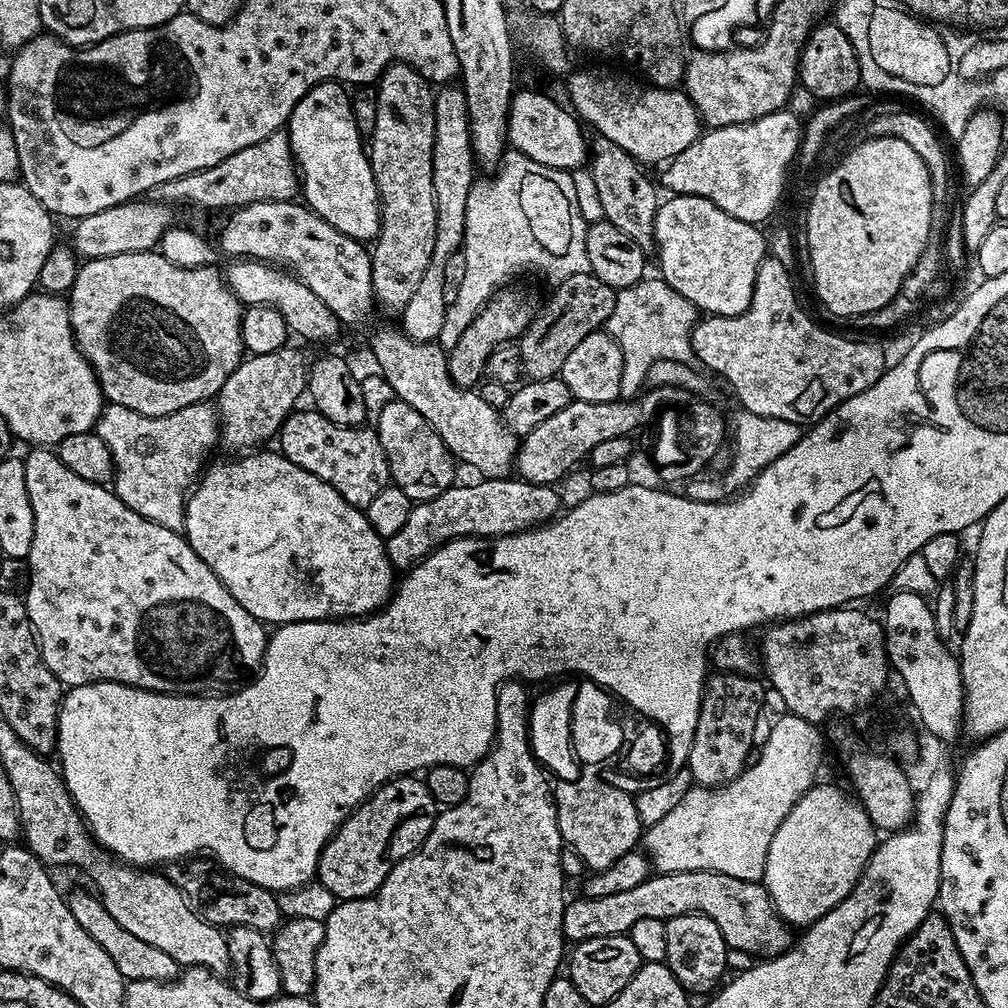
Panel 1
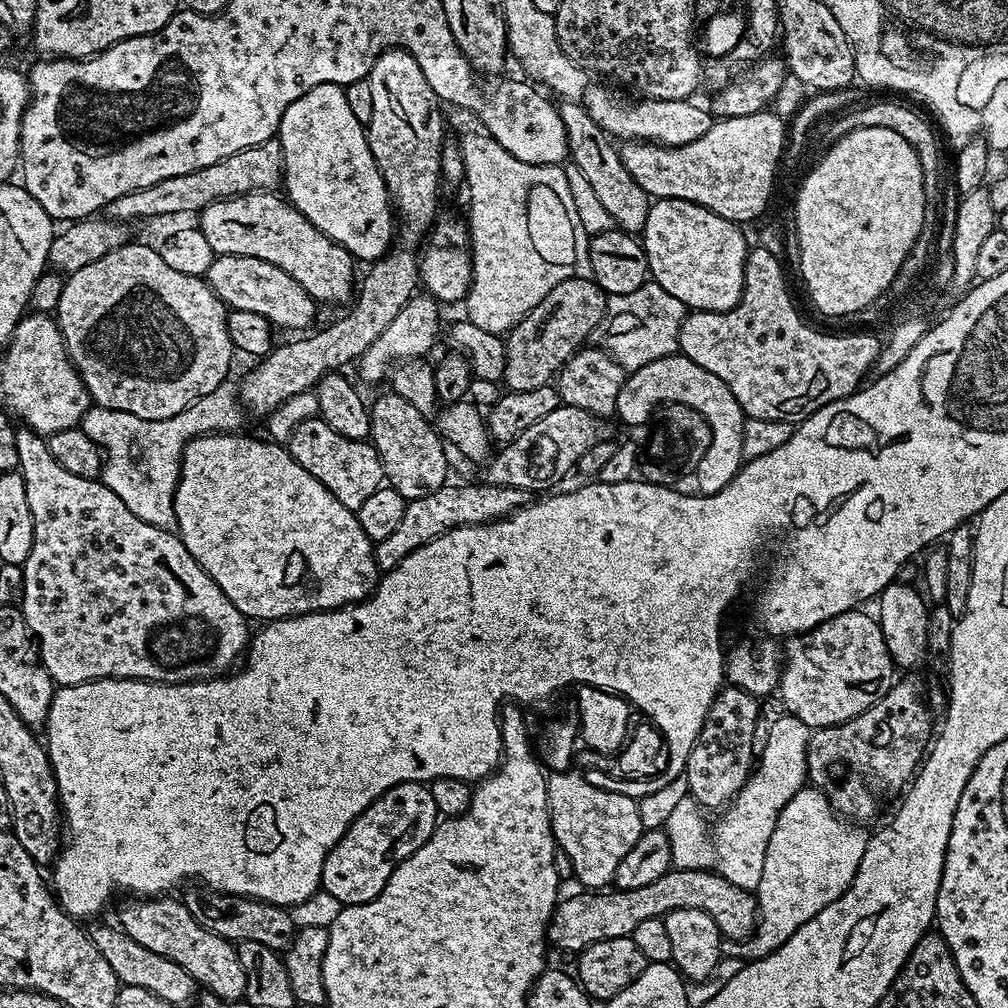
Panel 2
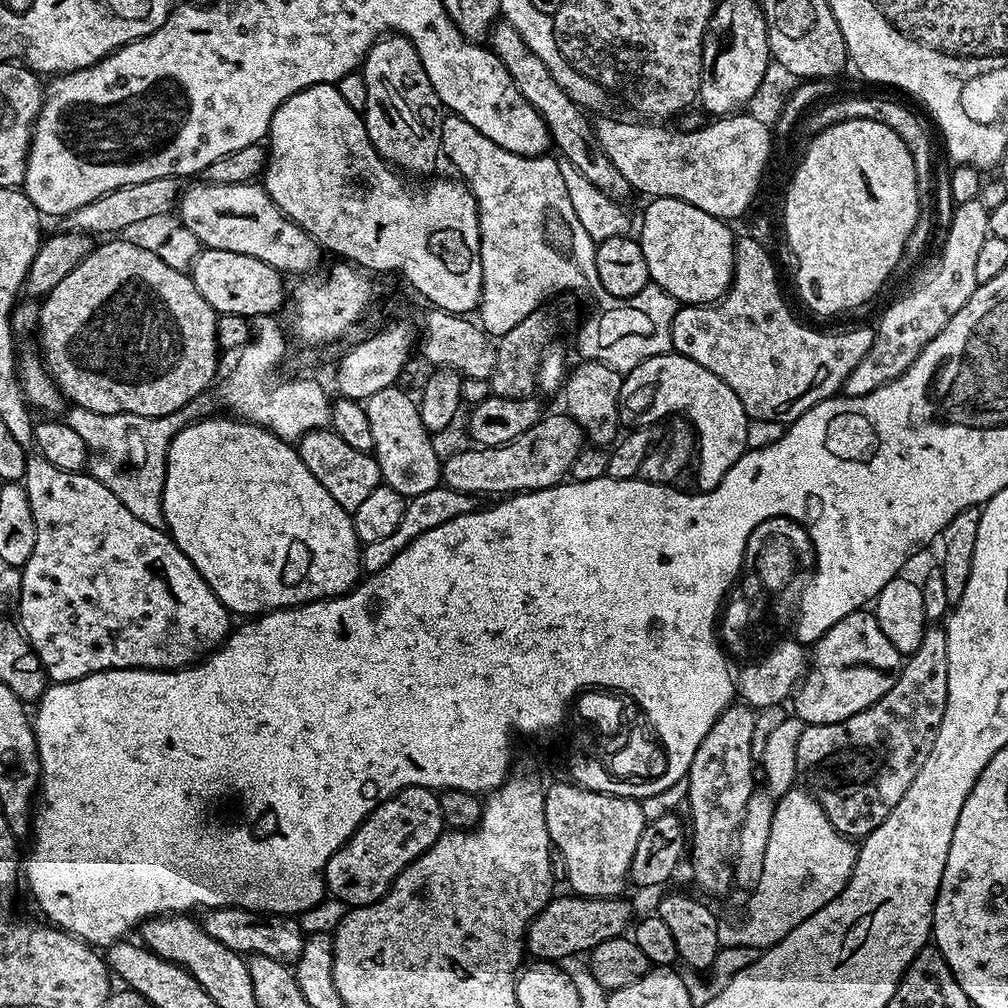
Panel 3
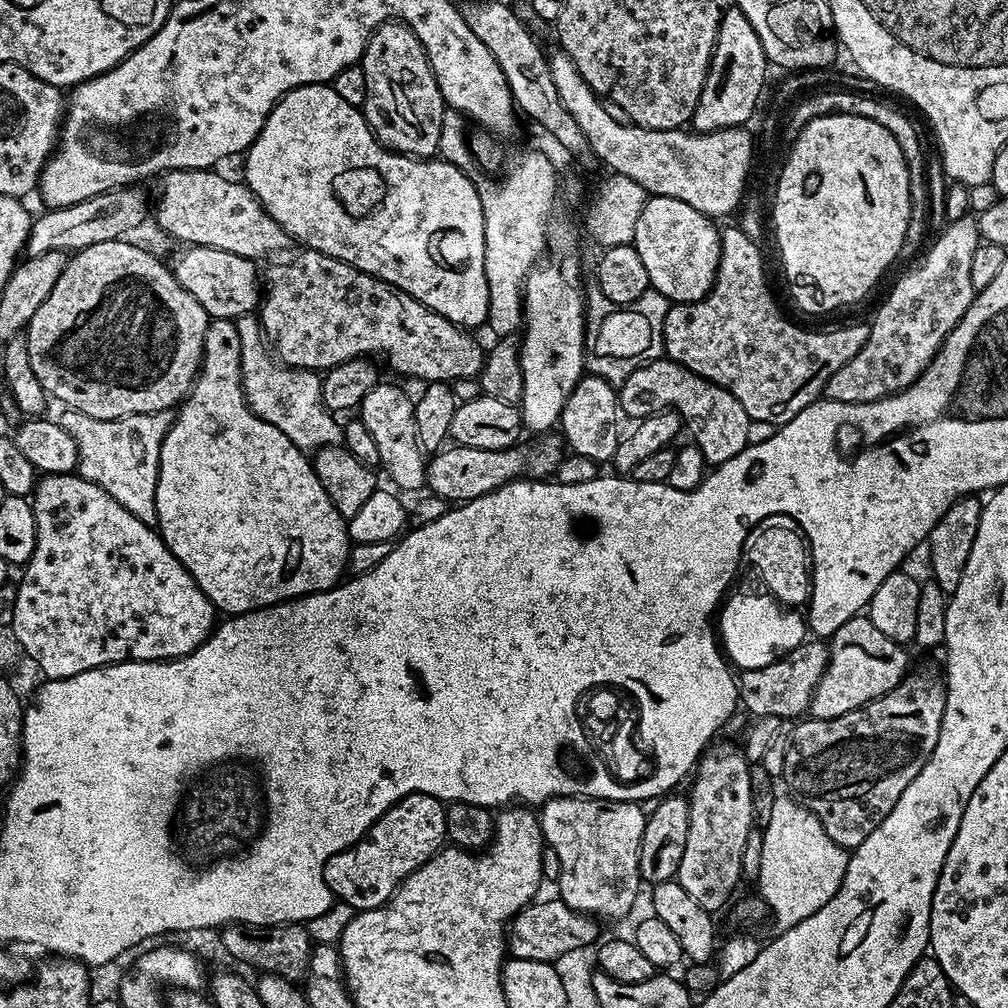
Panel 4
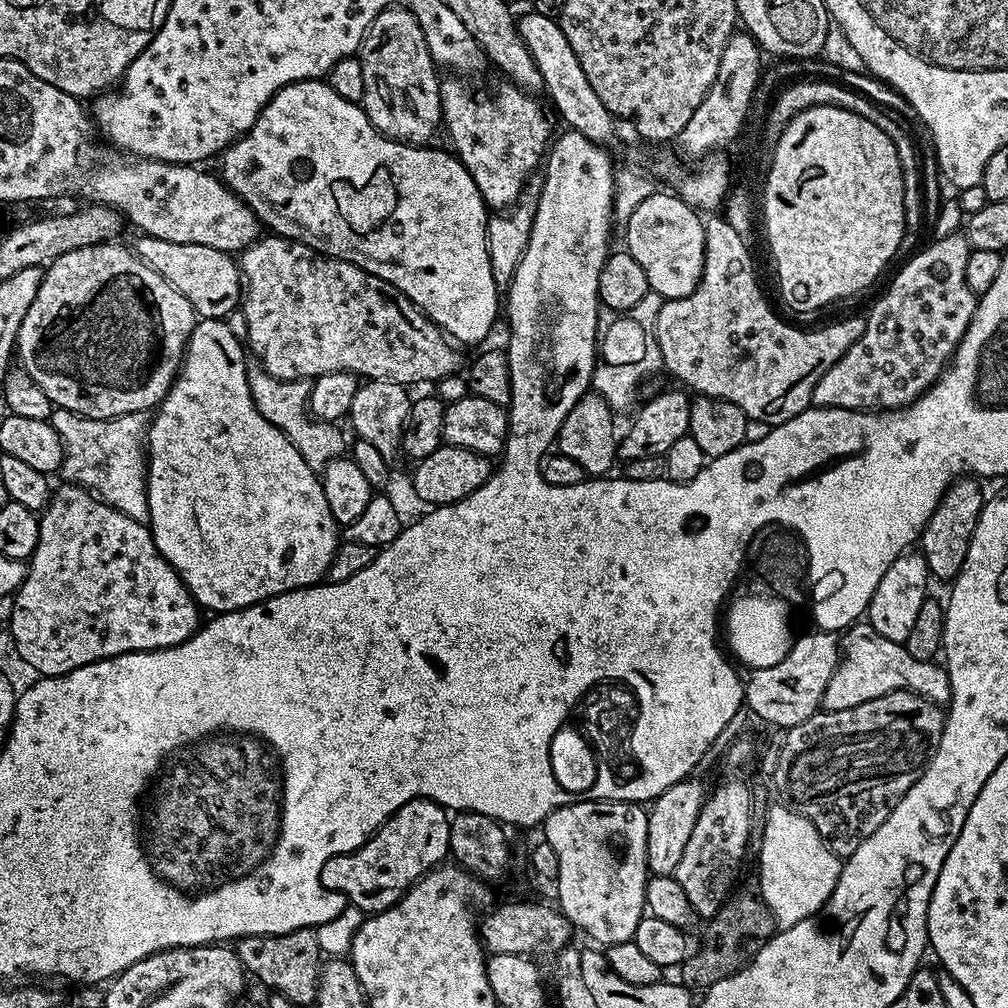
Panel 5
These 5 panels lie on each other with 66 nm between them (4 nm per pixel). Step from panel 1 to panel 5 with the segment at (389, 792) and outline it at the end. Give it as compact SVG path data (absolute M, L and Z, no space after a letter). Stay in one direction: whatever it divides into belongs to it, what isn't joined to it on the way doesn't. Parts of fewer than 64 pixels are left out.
M423 798L411 800L402 805L384 824L381 824L380 829L369 836L368 841L361 848L330 858L326 866L322 866L320 881L326 890L342 893L345 901L353 908L361 908L366 914L385 912L386 909L394 907L417 880L422 879L433 868L445 863L449 855L449 842L449 813L432 800Z

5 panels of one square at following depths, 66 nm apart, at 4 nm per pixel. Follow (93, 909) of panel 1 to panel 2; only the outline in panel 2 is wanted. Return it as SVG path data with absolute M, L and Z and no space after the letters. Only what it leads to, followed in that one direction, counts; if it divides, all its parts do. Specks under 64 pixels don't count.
M96 924L90 928L90 935L94 946L98 946L98 951L102 953L102 958L106 958L106 963L110 970L119 978L121 985L142 986L142 990L150 990L158 998L170 1002L173 1006L188 1004L198 992L198 985L178 962L170 962L170 958L162 958L162 954L154 954L154 950L146 950L146 946L138 946L134 938L130 938L119 927L111 928L108 924Z

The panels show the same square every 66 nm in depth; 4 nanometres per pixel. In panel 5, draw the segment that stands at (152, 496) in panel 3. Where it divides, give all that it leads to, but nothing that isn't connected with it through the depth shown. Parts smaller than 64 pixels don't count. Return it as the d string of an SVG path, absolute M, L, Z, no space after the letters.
M56 408L50 423L64 443L62 476L69 484L79 484L104 503L117 508L134 522L148 524L148 453L146 441L150 420L145 413L131 412L109 420L95 420L80 416L65 408Z

